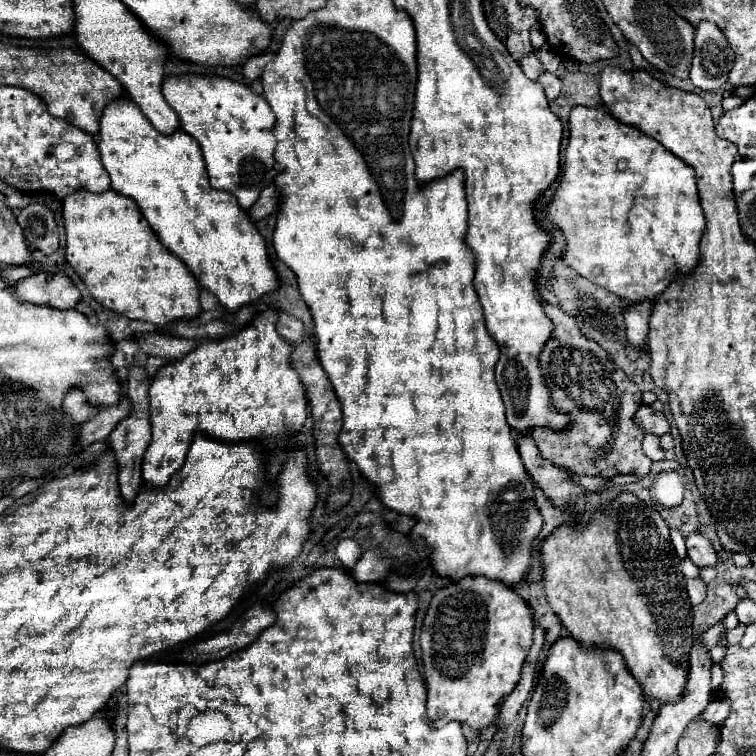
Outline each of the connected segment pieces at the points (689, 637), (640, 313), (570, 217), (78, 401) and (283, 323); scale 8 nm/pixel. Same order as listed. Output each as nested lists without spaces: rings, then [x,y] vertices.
[[[622,493],[596,513],[588,527],[582,525],[562,525],[550,539],[540,545],[540,555],[544,563],[544,585],[546,599],[552,611],[558,615],[564,629],[584,647],[614,649],[622,653],[628,671],[640,683],[644,699],[658,701],[660,705],[678,703],[684,695],[688,679],[688,655],[696,635],[702,635],[712,627],[720,615],[732,611],[738,605],[736,587],[740,585],[740,569],[732,563],[732,553],[718,551],[718,575],[708,585],[708,595],[704,603],[692,607],[684,575],[680,571],[680,557],[670,541],[670,529],[660,513],[648,507],[644,501],[630,493]]]
[[[640,303],[626,309],[626,339],[632,345],[642,345],[648,335],[648,317],[652,311],[652,303]]]
[[[576,107],[570,111],[570,139],[568,139],[568,147],[566,147],[566,155],[564,155],[564,173],[562,173],[560,191],[562,193],[558,193],[558,197],[548,205],[548,223],[558,227],[568,241],[564,261],[576,273],[586,277],[588,281],[616,293],[622,299],[628,299],[632,303],[640,303],[640,301],[656,301],[658,295],[662,295],[674,279],[678,279],[680,275],[690,275],[692,269],[696,269],[696,265],[700,261],[698,243],[700,243],[700,237],[704,233],[704,213],[700,207],[694,169],[690,165],[686,165],[684,161],[680,161],[676,155],[668,153],[668,149],[664,149],[656,139],[644,137],[644,133],[640,133],[638,129],[632,129],[632,125],[620,123],[608,111],[584,109],[584,107]]]
[[[72,389],[72,393],[68,393],[68,397],[64,397],[64,411],[76,419],[76,423],[84,423],[90,417],[94,417],[98,413],[96,407],[88,405],[84,401],[84,395],[80,393],[80,389]]]
[[[278,311],[278,333],[284,337],[284,341],[294,345],[296,341],[300,341],[300,335],[304,333],[304,325],[294,315],[288,315],[286,311]]]

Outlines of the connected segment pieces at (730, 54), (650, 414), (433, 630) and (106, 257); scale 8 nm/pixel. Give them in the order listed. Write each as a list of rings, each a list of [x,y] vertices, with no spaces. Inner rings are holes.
[[[700,21],[694,31],[694,61],[690,81],[702,91],[718,91],[728,83],[728,73],[734,67],[736,53],[728,39],[710,21]]]
[[[642,405],[642,407],[638,409],[634,421],[636,421],[636,425],[640,425],[646,433],[654,433],[654,435],[658,435],[658,437],[670,433],[670,425],[668,425],[664,413],[662,413],[662,411],[654,411],[652,407]]]
[[[466,577],[436,591],[420,633],[432,725],[462,721],[472,731],[496,725],[504,697],[520,681],[520,669],[532,645],[532,627],[530,605],[500,581]]]
[[[112,189],[100,195],[76,193],[66,197],[62,207],[66,221],[66,259],[100,305],[112,309],[114,313],[126,315],[128,319],[150,321],[158,327],[168,327],[176,321],[190,321],[202,313],[198,281],[176,255],[160,245],[156,233],[150,229],[148,221],[130,197],[124,197]]]

